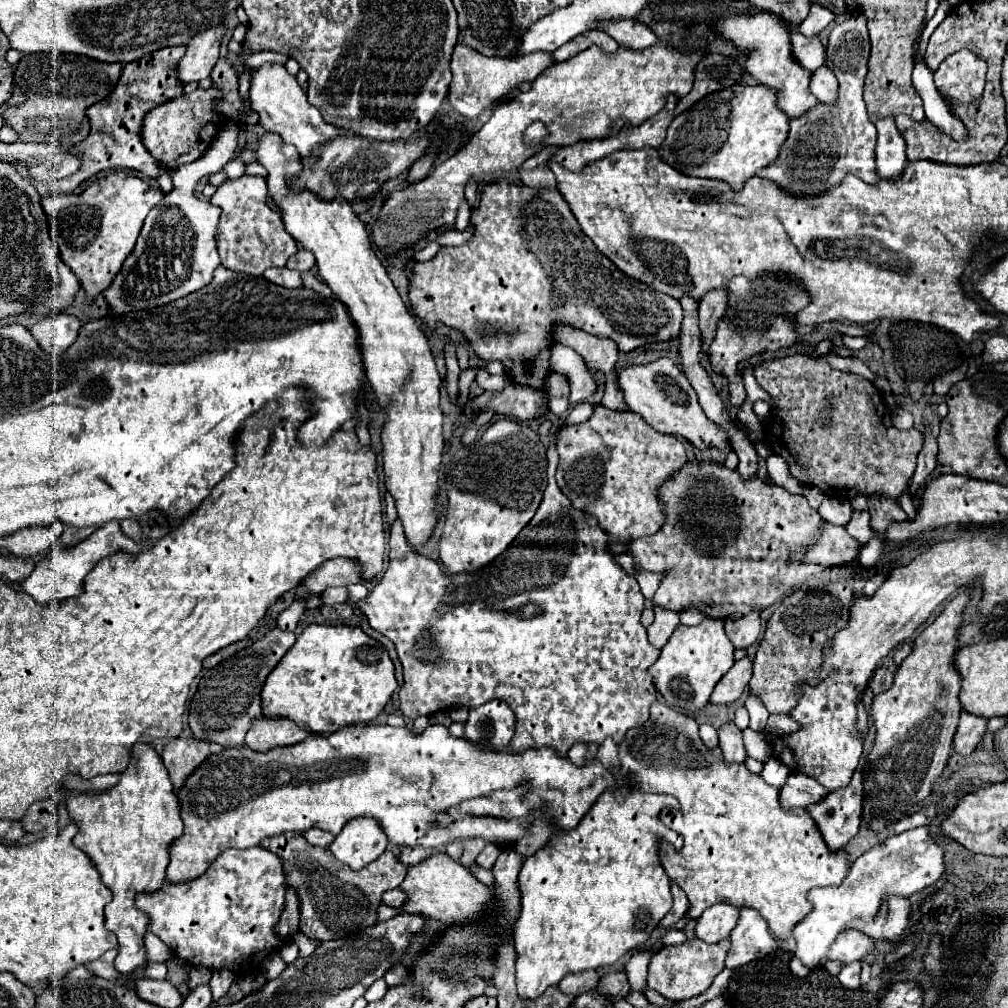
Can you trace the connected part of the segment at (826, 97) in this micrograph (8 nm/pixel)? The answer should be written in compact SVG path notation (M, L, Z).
M821 67L813 73L811 83L809 83L809 91L823 103L833 103L835 93L837 93L837 79L833 75L833 71L829 67Z

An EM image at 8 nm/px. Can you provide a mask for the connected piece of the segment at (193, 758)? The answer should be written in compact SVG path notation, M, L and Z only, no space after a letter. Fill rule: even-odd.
M177 737L169 745L165 745L161 757L163 763L171 775L171 781L175 789L183 783L183 777L195 769L209 753L219 753L223 747L205 739L195 739L195 737Z

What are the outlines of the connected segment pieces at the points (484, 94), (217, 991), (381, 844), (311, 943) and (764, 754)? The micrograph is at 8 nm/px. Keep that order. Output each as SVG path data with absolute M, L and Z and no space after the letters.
M455 45L453 59L451 59L453 81L449 85L447 103L449 107L457 109L457 113L461 113L463 117L475 119L489 103L507 95L511 89L515 89L525 81L533 83L545 69L553 67L555 63L557 61L553 53L529 53L517 59L501 59L501 57L483 57L481 53L475 53L465 45Z
M223 969L223 971L213 971L211 983L209 983L211 993L213 993L213 1001L219 1001L219 997L223 997L223 995L229 991L233 979L235 979L235 975L233 975L231 971L227 971L227 969Z
M357 819L349 821L327 849L333 857L339 857L343 865L351 869L361 869L383 855L387 843L389 841L387 837L383 837L383 829L379 829L375 821Z
M297 931L297 933L293 935L293 941L297 943L301 957L305 957L305 955L311 955L311 953L317 949L317 945L319 945L319 941L315 941L315 939L311 939L311 937L303 935L301 931Z
M747 727L747 729L743 729L743 743L745 743L749 757L753 757L761 763L765 763L771 757L771 745L767 743L763 733L757 733Z

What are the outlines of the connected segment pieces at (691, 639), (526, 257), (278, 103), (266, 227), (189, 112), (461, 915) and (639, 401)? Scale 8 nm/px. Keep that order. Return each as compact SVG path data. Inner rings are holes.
M705 619L695 627L680 624L661 649L659 659L647 671L667 705L693 713L707 705L713 687L733 667L733 651L735 647L725 635L721 619Z
M507 179L489 183L483 189L481 205L471 213L471 223L475 225L475 235L465 245L441 247L431 261L413 265L409 287L413 313L423 317L429 325L443 323L463 331L477 357L503 361L515 383L537 389L543 387L543 379L549 373L551 331L557 321L565 321L597 337L609 337L621 351L679 335L683 319L679 301L653 291L641 281L625 277L589 237L581 233L575 215L557 191L537 191Z
M263 65L253 73L251 89L249 89L249 101L253 103L253 109L259 113L259 125L265 131L273 131L281 135L285 143L291 143L297 147L299 155L311 157L313 149L323 147L325 143L337 139L337 137L359 137L351 129L339 129L335 125L329 125L323 121L319 111L307 101L305 91L299 87L297 79L287 73L283 65Z
M243 175L239 179L227 179L217 187L211 203L223 209L217 241L223 267L259 277L267 267L285 267L287 259L297 253L295 239L283 229L279 215L267 205L267 185L263 177Z
M197 89L189 95L177 97L175 101L167 101L167 105L159 105L159 109L147 113L147 121L143 123L143 141L147 141L147 149L165 169L171 171L179 165L193 163L213 143L217 127L223 119L219 113L213 111L215 97L219 97L215 89Z
M435 853L417 865L409 865L407 875L399 887L407 895L405 903L397 908L382 904L377 911L379 921L391 919L397 913L427 915L427 917L433 917L447 925L475 921L491 909L491 899L493 899L491 889L487 885L479 883L459 861L451 859L447 853Z
M659 357L643 365L627 365L617 373L617 383L619 383L619 389L623 391L627 409L641 415L643 421L649 427L657 429L659 433L681 435L699 449L705 449L711 445L725 447L727 435L723 433L723 429L715 427L715 423L711 423L705 417L703 409L697 403L697 395L691 383L679 371L677 363L671 361L669 357Z

